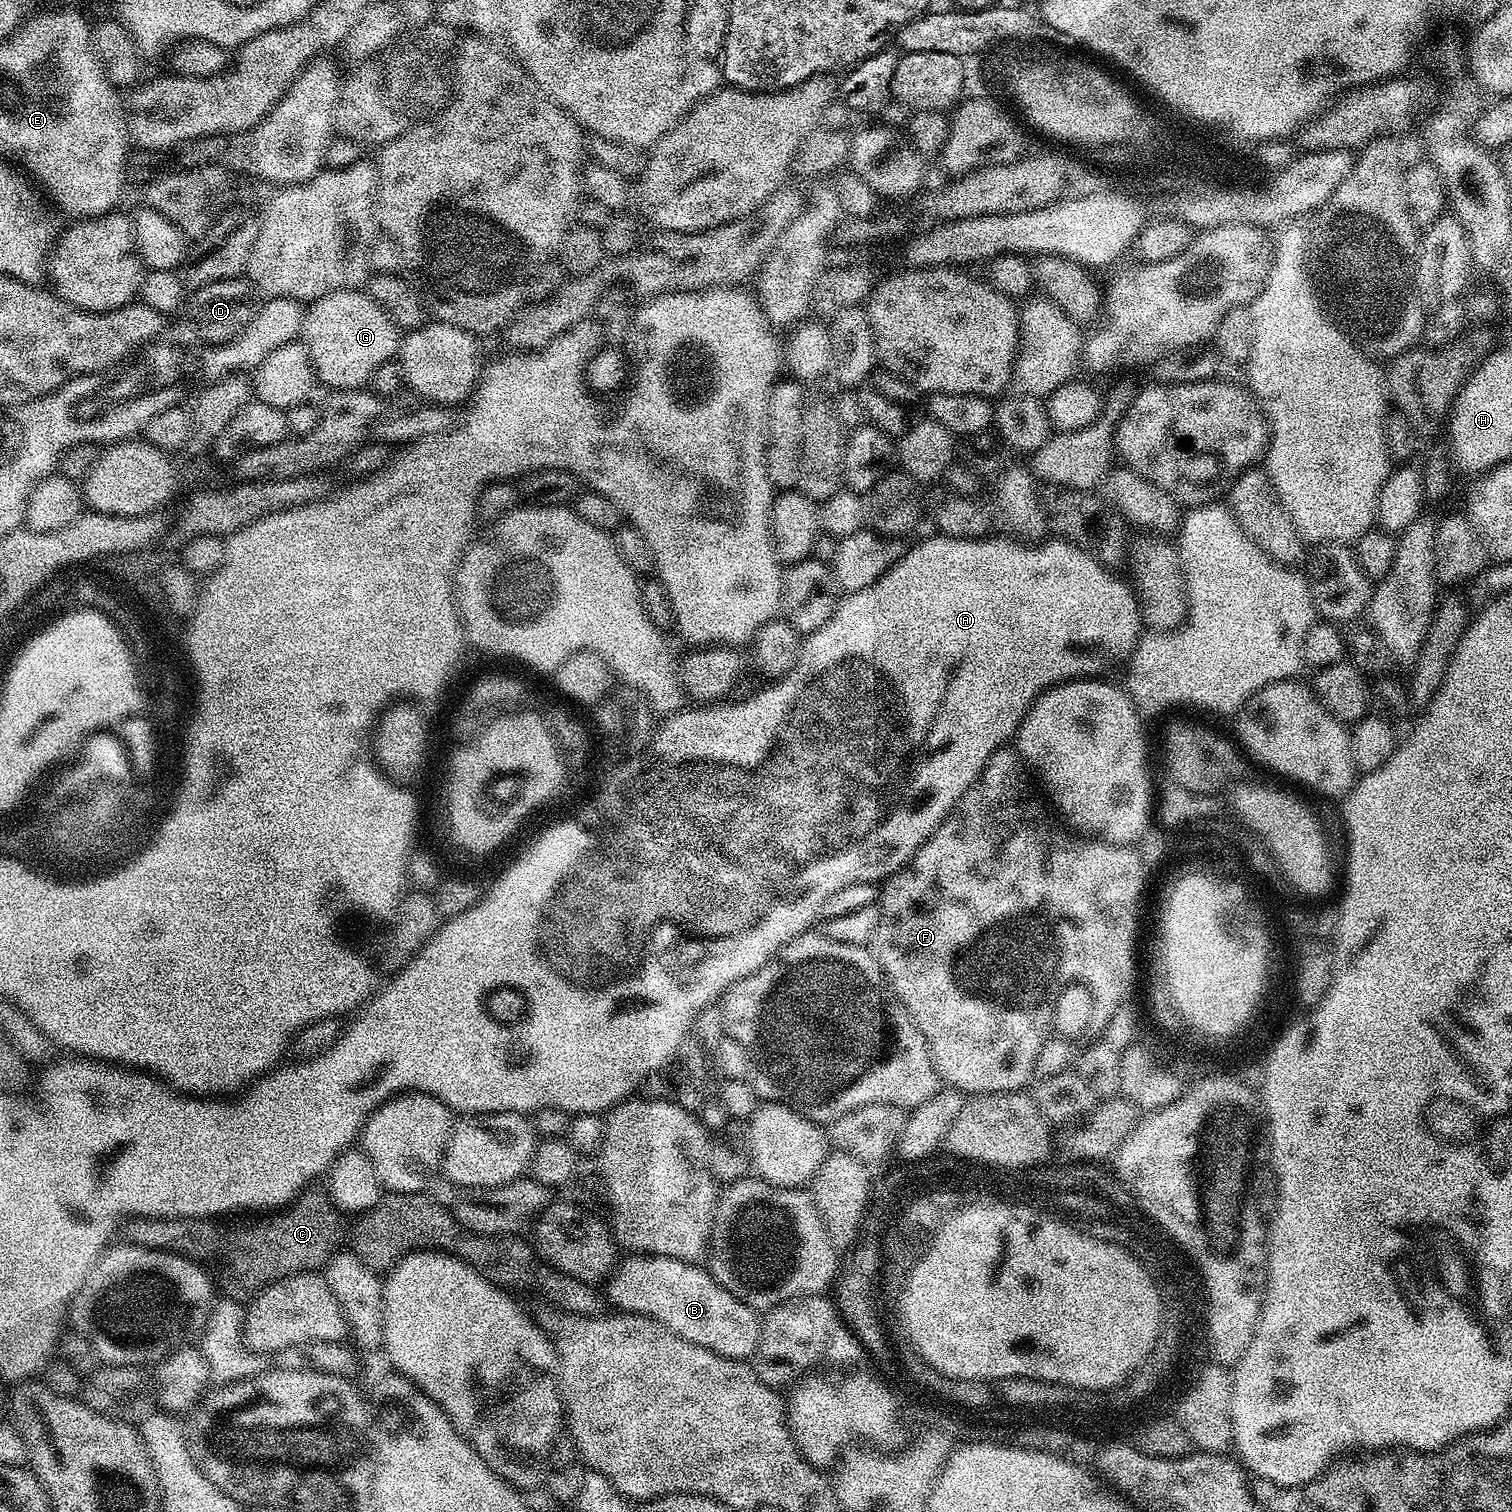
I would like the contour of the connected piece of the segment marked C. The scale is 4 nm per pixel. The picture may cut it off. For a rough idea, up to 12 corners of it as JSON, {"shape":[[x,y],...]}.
{"shape":[[305,1191],[224,1244],[227,1299],[327,1265],[341,1213]]}

